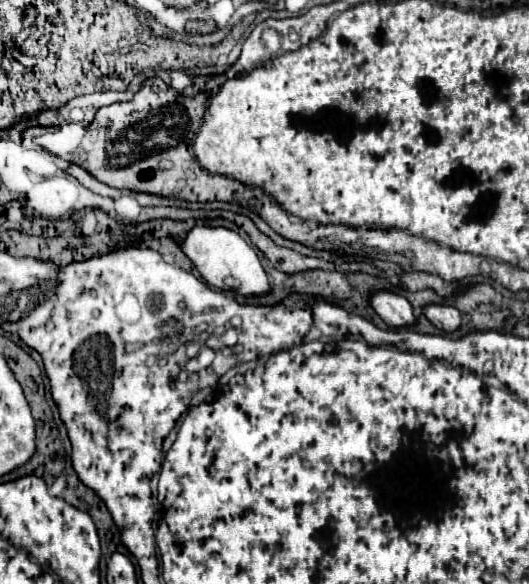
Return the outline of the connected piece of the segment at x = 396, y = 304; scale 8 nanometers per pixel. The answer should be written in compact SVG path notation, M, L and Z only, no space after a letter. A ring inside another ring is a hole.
M375 292L371 298L371 306L393 328L403 328L403 326L415 324L415 314L411 310L409 300L399 294Z

